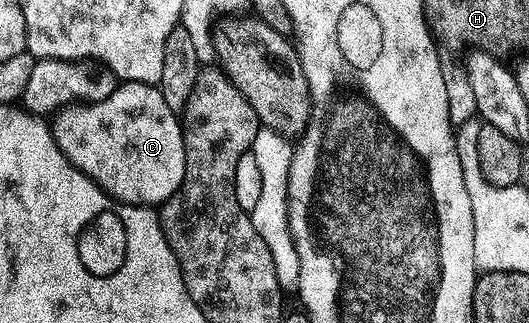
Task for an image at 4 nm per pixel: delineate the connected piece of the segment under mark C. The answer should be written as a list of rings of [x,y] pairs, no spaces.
[[[124,82],[106,99],[69,106],[55,120],[56,147],[66,154],[67,163],[82,170],[113,201],[162,206],[179,193],[186,170],[184,129],[178,113],[166,106],[159,87]]]

